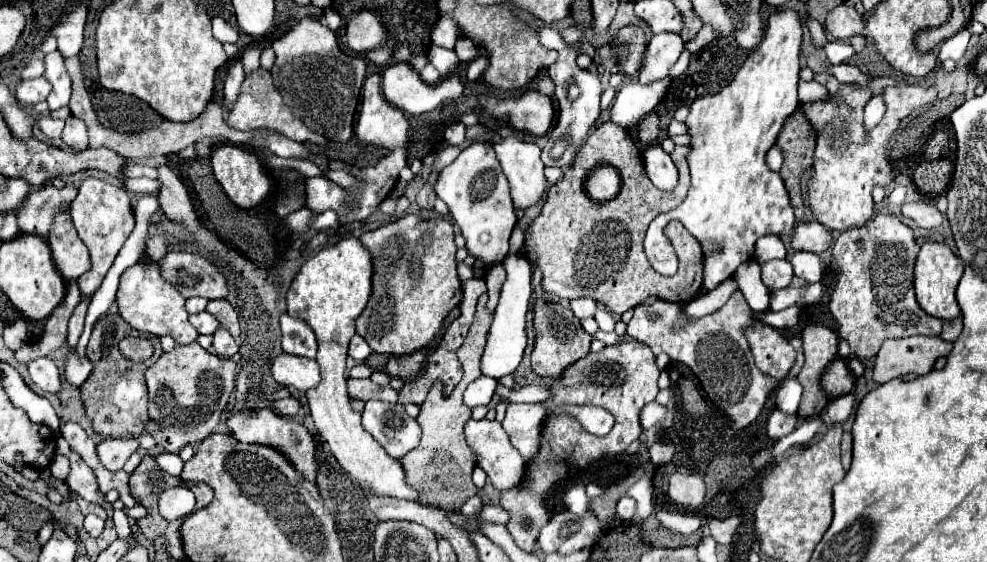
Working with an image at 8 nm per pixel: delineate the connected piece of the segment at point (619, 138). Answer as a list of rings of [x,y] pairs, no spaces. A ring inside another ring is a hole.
[[[607,121],[595,133],[591,133],[591,137],[577,151],[571,167],[563,173],[563,177],[555,185],[551,185],[547,189],[543,209],[527,229],[525,253],[543,271],[541,289],[545,293],[551,293],[557,299],[591,297],[595,301],[601,301],[611,313],[619,313],[619,315],[625,313],[627,309],[637,307],[647,295],[653,295],[653,297],[659,297],[659,299],[671,301],[671,303],[683,303],[683,301],[689,301],[691,297],[695,297],[697,291],[701,289],[701,279],[703,279],[703,271],[699,267],[689,267],[689,277],[661,277],[651,267],[651,263],[647,261],[647,255],[643,251],[643,239],[645,239],[645,231],[647,231],[649,223],[659,213],[671,211],[673,207],[677,207],[687,195],[687,189],[689,189],[687,151],[689,151],[687,147],[677,145],[677,151],[670,154],[675,166],[679,167],[679,185],[671,193],[667,193],[667,191],[657,189],[649,181],[649,177],[645,175],[639,149],[635,147],[635,141],[629,135],[629,131],[621,131],[621,127]],[[603,163],[613,165],[613,167],[619,169],[619,173],[621,173],[621,191],[611,201],[587,203],[585,187],[583,187],[587,171],[591,171],[593,167],[603,165]]]

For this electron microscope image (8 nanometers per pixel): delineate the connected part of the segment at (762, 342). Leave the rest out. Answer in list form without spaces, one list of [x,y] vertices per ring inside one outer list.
[[[757,321],[745,331],[751,353],[755,357],[755,365],[761,373],[781,381],[795,363],[797,351],[791,347],[787,337],[771,325]]]

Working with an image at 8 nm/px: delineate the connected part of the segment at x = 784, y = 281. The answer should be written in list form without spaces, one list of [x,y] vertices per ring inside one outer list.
[[[771,259],[761,263],[761,279],[770,291],[789,287],[793,279],[793,267],[787,259]]]

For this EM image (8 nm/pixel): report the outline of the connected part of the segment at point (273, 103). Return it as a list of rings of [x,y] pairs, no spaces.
[[[257,69],[253,75],[249,75],[245,81],[243,81],[243,87],[241,87],[241,93],[239,93],[239,99],[233,107],[233,111],[229,113],[229,119],[227,123],[235,129],[239,129],[239,125],[267,125],[271,129],[277,129],[279,133],[287,135],[289,139],[297,141],[297,143],[317,143],[321,147],[325,147],[327,139],[309,131],[291,111],[289,107],[285,107],[279,91],[275,89],[273,81],[271,81],[271,73],[265,71],[265,69]]]

